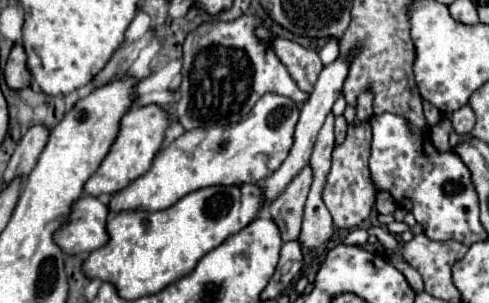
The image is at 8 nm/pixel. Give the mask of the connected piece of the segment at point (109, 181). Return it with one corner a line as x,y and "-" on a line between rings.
154,103
144,105
144,107
134,105
122,117
120,133
118,133
118,139
114,141
114,147
110,147
110,153
106,155
106,159
102,161
98,171
88,179
84,191
94,197
98,197
102,193
118,193
118,191
126,189
132,181
142,177
150,169
156,153
162,149
168,127
170,127
168,113
160,105
154,105

